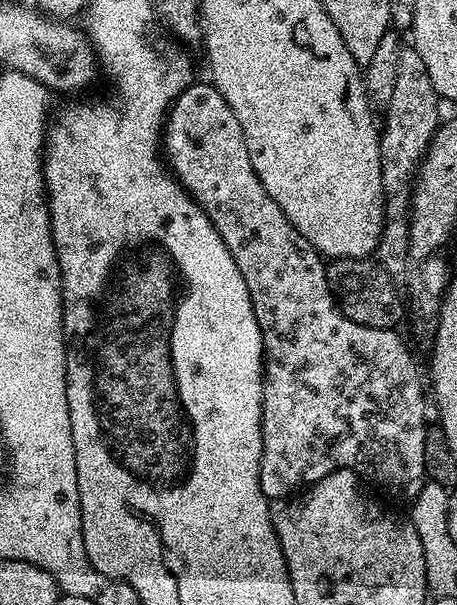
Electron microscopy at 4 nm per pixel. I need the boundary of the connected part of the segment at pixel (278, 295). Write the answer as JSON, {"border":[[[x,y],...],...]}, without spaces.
{"border":[[[197,81],[195,84],[186,87],[183,92],[178,95],[176,101],[172,103],[172,109],[168,112],[168,117],[164,120],[164,129],[162,131],[162,158],[166,163],[167,169],[171,171],[177,182],[192,195],[192,199],[199,204],[206,212],[206,216],[212,222],[212,227],[218,232],[218,236],[222,236],[222,240],[226,244],[226,248],[230,252],[230,256],[234,258],[234,264],[238,264],[238,268],[242,272],[242,280],[246,280],[246,288],[250,292],[250,300],[254,308],[254,316],[258,320],[258,328],[262,332],[262,340],[264,341],[264,399],[262,400],[262,420],[260,421],[260,431],[262,432],[262,460],[260,461],[260,487],[264,493],[264,497],[269,500],[284,500],[293,492],[299,491],[301,488],[307,487],[313,482],[321,482],[328,474],[333,474],[336,470],[353,470],[357,476],[364,474],[368,478],[373,478],[380,486],[389,486],[392,490],[397,490],[400,494],[405,494],[408,500],[418,496],[418,492],[424,487],[426,475],[424,475],[424,441],[427,440],[428,434],[424,431],[424,390],[426,394],[426,386],[420,383],[420,370],[416,367],[416,362],[412,359],[412,354],[408,351],[408,346],[402,339],[396,335],[395,329],[379,330],[378,328],[366,327],[362,324],[353,322],[348,319],[339,309],[336,303],[336,298],[332,294],[331,284],[328,283],[326,262],[322,255],[317,252],[302,235],[295,230],[290,224],[290,220],[282,212],[282,208],[278,208],[278,204],[274,204],[274,200],[266,192],[266,188],[262,188],[262,180],[258,180],[258,172],[254,172],[254,164],[250,164],[250,152],[246,148],[246,136],[242,132],[242,124],[238,124],[238,116],[234,116],[234,112],[230,108],[230,104],[226,104],[226,100],[216,90],[216,87],[209,84],[207,81]]]}

